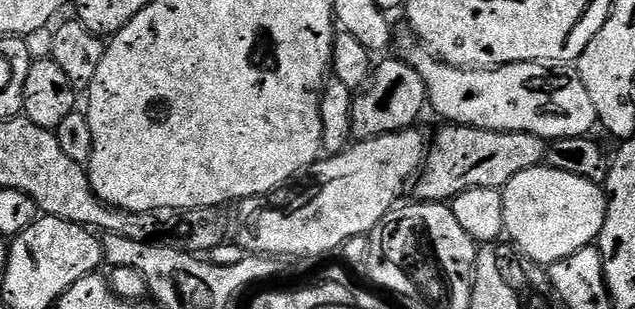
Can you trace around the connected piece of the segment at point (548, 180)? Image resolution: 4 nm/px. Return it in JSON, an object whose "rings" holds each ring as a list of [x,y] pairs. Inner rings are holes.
{"rings":[[[548,167],[528,169],[515,175],[515,179],[506,183],[501,198],[508,240],[530,262],[542,267],[567,259],[580,249],[590,248],[603,231],[609,206],[602,186]]]}

